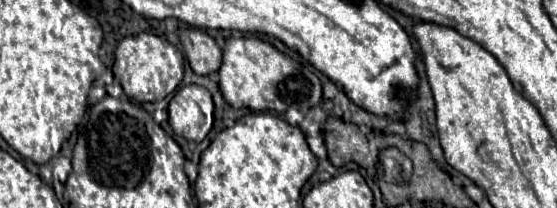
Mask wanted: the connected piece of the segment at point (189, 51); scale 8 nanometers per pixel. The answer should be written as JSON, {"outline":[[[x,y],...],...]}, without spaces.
{"outline":[[[195,27],[179,29],[179,37],[185,49],[187,61],[197,75],[207,75],[219,69],[221,49],[213,41],[213,37],[209,37],[205,31],[195,29]]]}

